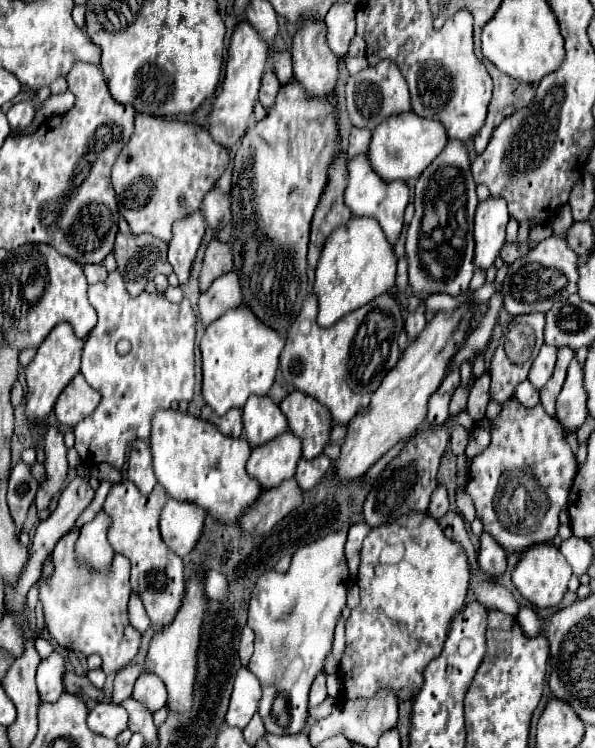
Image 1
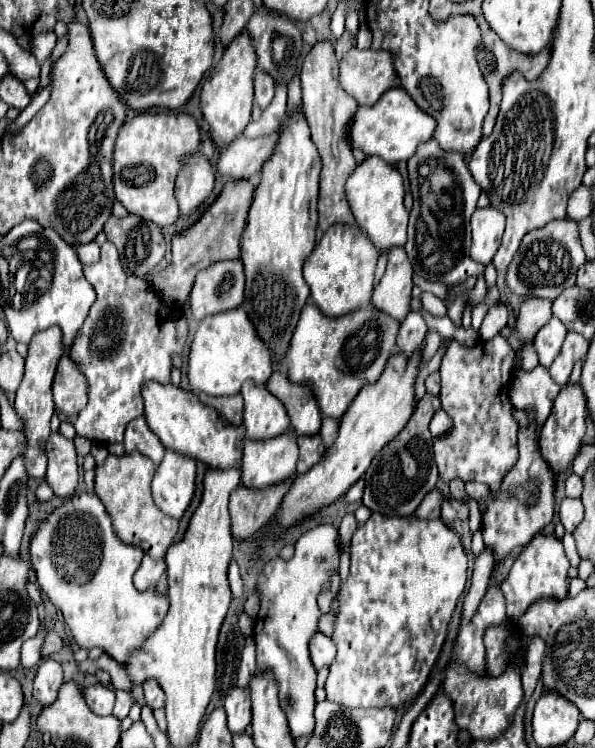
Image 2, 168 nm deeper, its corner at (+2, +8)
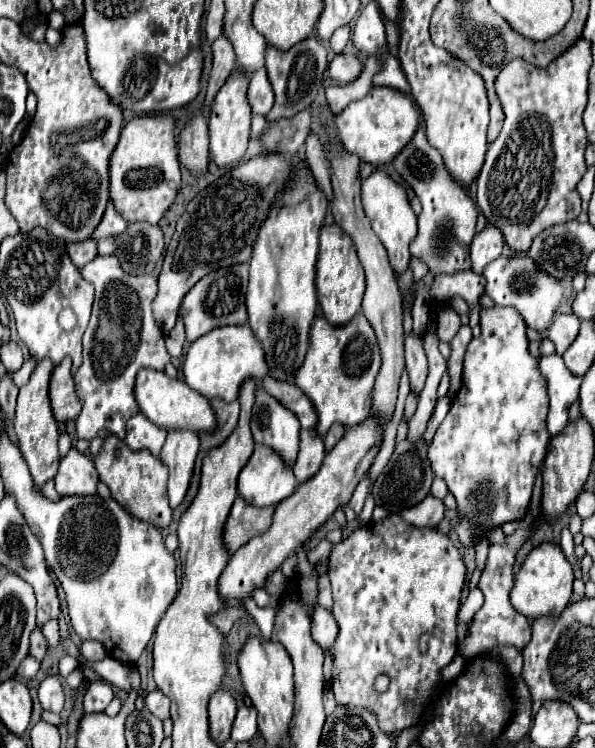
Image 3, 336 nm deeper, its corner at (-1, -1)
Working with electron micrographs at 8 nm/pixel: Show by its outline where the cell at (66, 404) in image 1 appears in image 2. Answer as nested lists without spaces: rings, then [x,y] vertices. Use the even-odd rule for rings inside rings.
[[[65,353],[59,359],[55,381],[53,381],[53,397],[57,411],[69,415],[77,415],[87,405],[87,383],[83,373],[79,373],[77,365]]]

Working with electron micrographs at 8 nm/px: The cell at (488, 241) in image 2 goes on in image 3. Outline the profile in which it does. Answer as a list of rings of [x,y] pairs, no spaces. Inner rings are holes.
[[[488,224],[482,232],[478,232],[470,244],[470,254],[472,254],[472,268],[476,274],[482,272],[486,264],[492,260],[500,258],[504,250],[504,236],[498,228]]]

